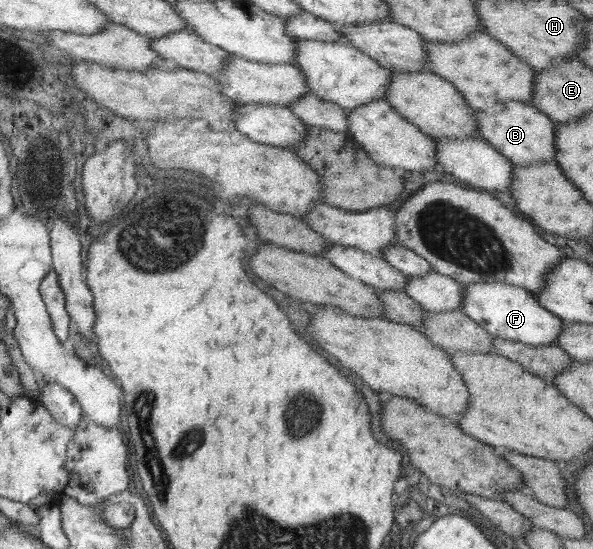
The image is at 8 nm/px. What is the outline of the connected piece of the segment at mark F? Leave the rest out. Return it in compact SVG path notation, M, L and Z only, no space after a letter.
M472 282L462 285L466 292L466 302L461 306L461 313L476 320L493 337L498 336L533 346L553 345L558 340L558 334L562 332L563 320L543 310L533 292L515 285L495 282Z

